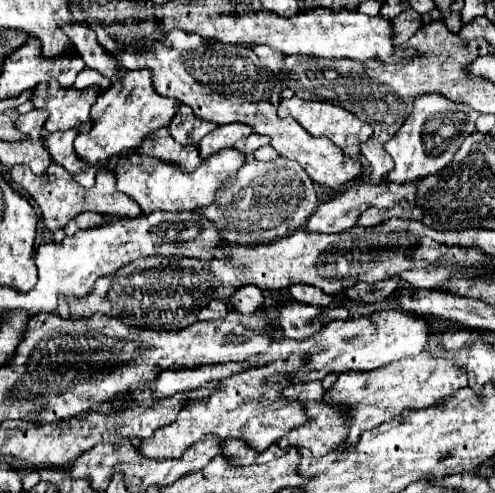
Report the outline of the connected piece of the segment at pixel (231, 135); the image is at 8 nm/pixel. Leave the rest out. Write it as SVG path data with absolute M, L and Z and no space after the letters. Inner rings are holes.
M223 124L217 126L211 134L207 134L207 138L203 138L203 142L199 142L199 154L201 158L209 158L211 154L223 150L223 148L233 148L237 140L247 138L251 134L251 126L247 124Z

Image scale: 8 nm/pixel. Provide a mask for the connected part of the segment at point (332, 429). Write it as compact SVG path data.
M309 382L309 384L290 385L289 388L283 390L283 398L289 398L289 400L299 400L307 412L307 420L305 424L293 428L289 434L285 434L277 446L279 448L305 448L309 450L315 458L321 458L325 456L327 452L333 452L337 448L337 444L343 440L343 418L339 418L339 414L335 414L335 410L331 410L331 406L323 406L323 402L319 402L321 394L325 394L321 382Z

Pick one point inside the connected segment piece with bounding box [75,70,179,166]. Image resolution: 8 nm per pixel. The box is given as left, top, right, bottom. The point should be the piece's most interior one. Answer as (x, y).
(130, 110)

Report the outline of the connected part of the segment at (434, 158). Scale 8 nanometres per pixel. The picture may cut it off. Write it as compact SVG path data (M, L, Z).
M425 94L423 98L417 98L411 116L405 120L399 132L385 144L385 152L395 162L395 168L385 176L385 180L409 184L429 174L437 174L439 170L449 166L463 140L475 130L477 118L479 112L471 110L465 104L451 102L439 94Z

